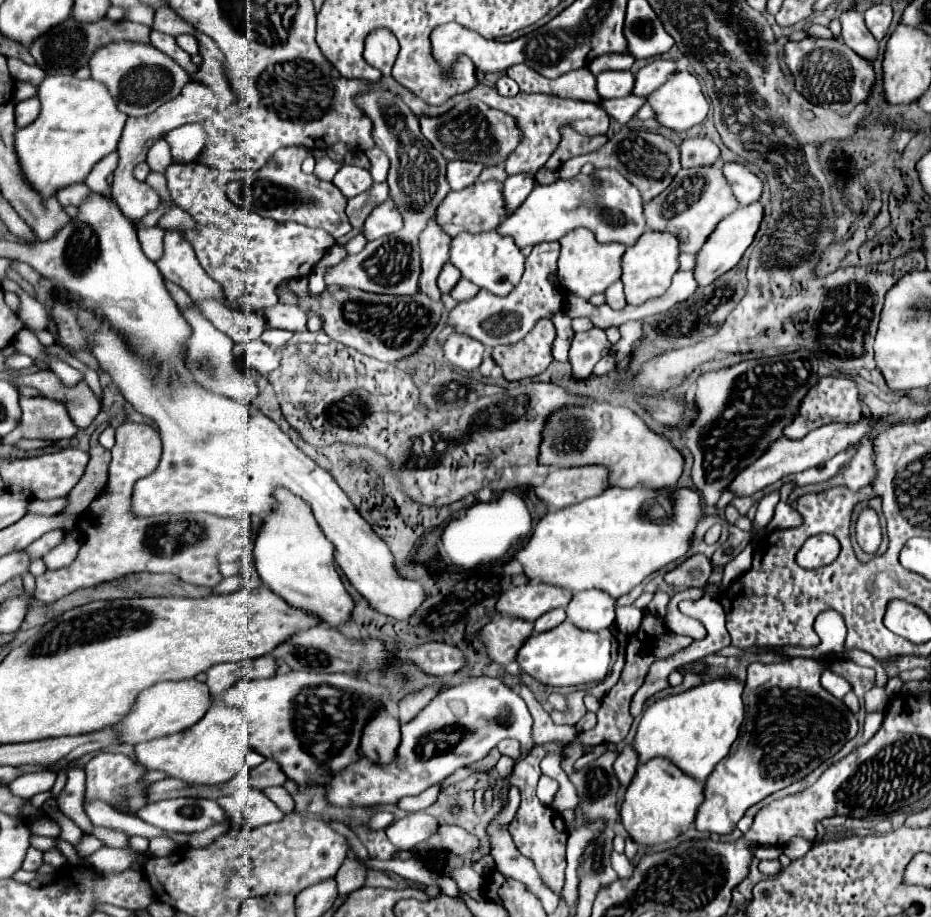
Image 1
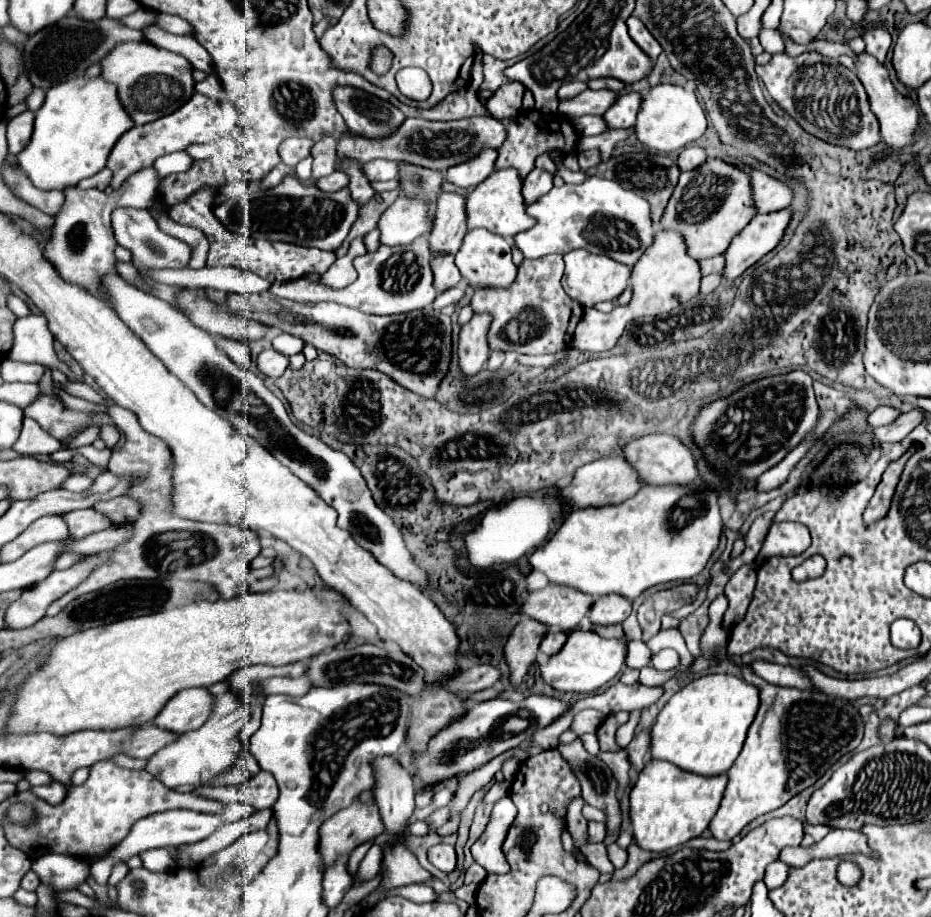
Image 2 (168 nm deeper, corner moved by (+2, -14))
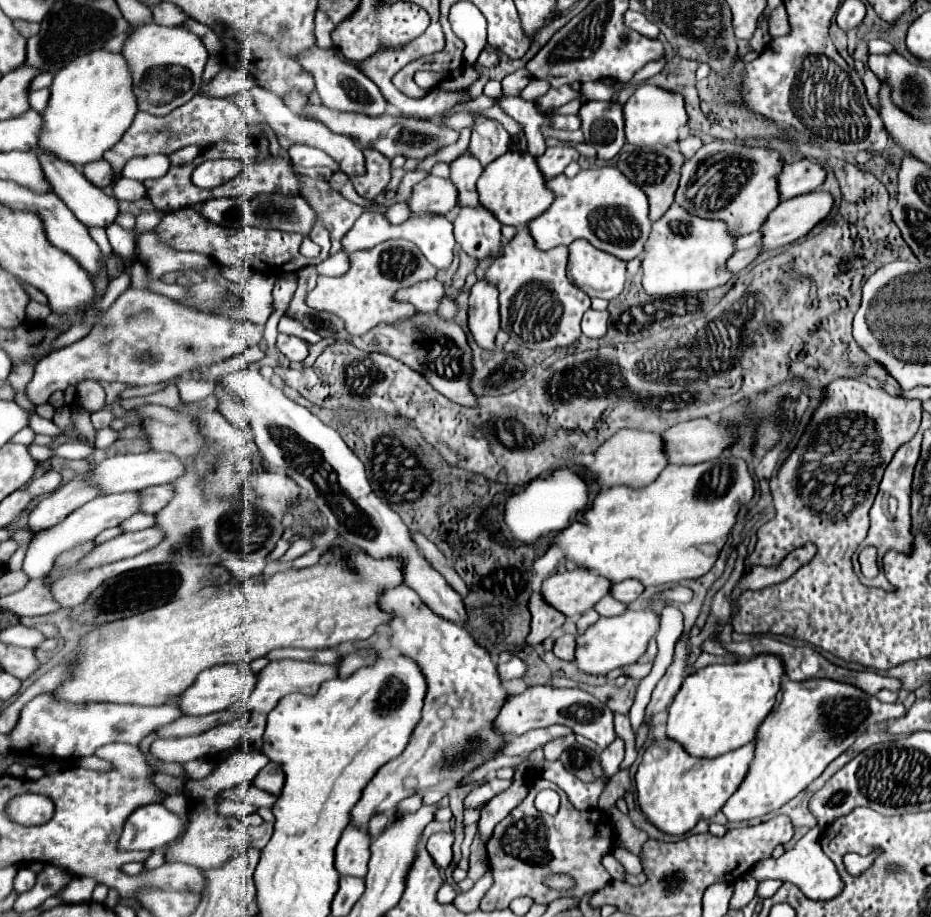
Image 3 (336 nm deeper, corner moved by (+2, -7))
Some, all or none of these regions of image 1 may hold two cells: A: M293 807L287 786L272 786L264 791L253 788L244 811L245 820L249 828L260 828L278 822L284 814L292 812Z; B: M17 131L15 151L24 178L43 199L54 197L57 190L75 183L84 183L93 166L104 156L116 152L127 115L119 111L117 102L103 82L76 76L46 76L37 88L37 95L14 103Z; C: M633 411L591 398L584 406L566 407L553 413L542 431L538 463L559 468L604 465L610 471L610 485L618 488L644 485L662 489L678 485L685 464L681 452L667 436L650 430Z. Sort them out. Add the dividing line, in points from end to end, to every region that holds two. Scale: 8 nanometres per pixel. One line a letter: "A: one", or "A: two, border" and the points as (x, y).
A: two, border (262, 791), (272, 801), (284, 813)
B: two, border (36, 96), (39, 101), (38, 116), (27, 125), (18, 128)
C: one

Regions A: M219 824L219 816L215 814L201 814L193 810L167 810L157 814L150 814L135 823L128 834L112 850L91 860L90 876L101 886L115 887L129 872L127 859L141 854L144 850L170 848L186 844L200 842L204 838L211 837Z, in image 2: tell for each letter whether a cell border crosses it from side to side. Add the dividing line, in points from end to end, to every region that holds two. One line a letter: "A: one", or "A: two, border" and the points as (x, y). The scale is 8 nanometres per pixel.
A: two, border (126, 863), (119, 861), (111, 868), (106, 880), (108, 885)

